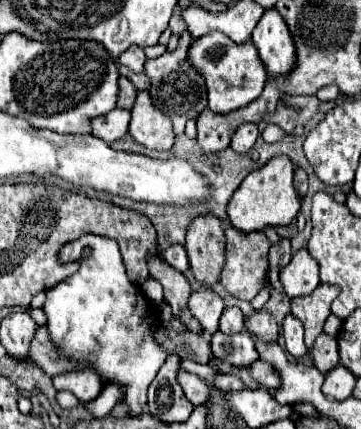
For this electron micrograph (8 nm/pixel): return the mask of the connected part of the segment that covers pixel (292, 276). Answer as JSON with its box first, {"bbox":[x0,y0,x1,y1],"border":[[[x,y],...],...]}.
{"bbox":[281,247,319,297],"border":[[[305,247],[293,253],[291,263],[281,269],[281,283],[289,297],[309,295],[319,285],[317,261],[309,255]]]}

